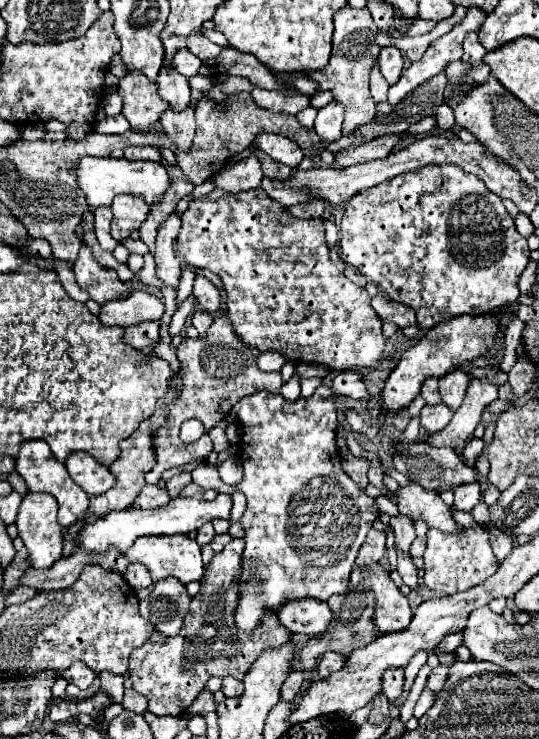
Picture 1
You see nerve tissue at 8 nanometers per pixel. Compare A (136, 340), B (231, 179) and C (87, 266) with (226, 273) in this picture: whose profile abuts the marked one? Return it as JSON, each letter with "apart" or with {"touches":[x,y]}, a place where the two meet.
{"A":"apart","B":{"touches":[238,192]},"C":"apart"}

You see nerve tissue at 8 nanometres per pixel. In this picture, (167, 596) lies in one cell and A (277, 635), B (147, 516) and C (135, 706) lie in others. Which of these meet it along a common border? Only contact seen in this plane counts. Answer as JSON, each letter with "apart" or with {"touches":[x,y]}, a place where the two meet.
{"A":{"touches":[182,624]},"B":"apart","C":"apart"}

